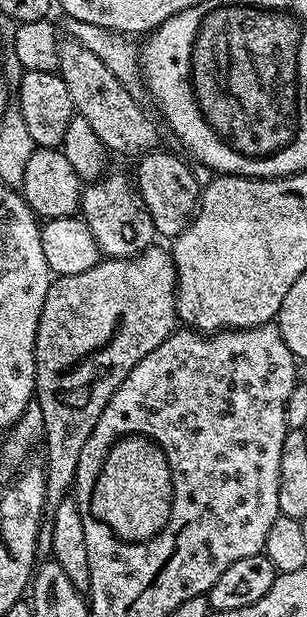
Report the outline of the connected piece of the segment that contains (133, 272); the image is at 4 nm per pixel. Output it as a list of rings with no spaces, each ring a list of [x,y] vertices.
[[[159,245],[148,247],[139,255],[134,255],[130,259],[114,259],[111,257],[101,258],[86,273],[74,273],[73,275],[62,275],[53,278],[50,289],[46,293],[46,305],[42,305],[42,317],[38,321],[38,337],[36,338],[36,394],[34,396],[35,406],[42,409],[42,421],[44,422],[44,433],[42,436],[42,448],[44,455],[48,460],[43,460],[42,466],[46,472],[46,501],[44,502],[44,518],[40,520],[38,537],[36,538],[36,549],[41,556],[48,557],[52,554],[54,545],[54,533],[56,532],[56,523],[53,521],[54,513],[64,504],[64,500],[69,498],[70,492],[76,485],[76,470],[78,469],[78,457],[82,457],[82,448],[86,446],[86,441],[90,441],[90,433],[94,433],[94,425],[98,425],[98,417],[102,417],[102,409],[110,405],[110,397],[126,381],[130,369],[146,357],[146,353],[154,353],[166,337],[170,337],[173,331],[177,330],[178,316],[176,314],[176,266],[172,260],[171,250],[164,251]]]

